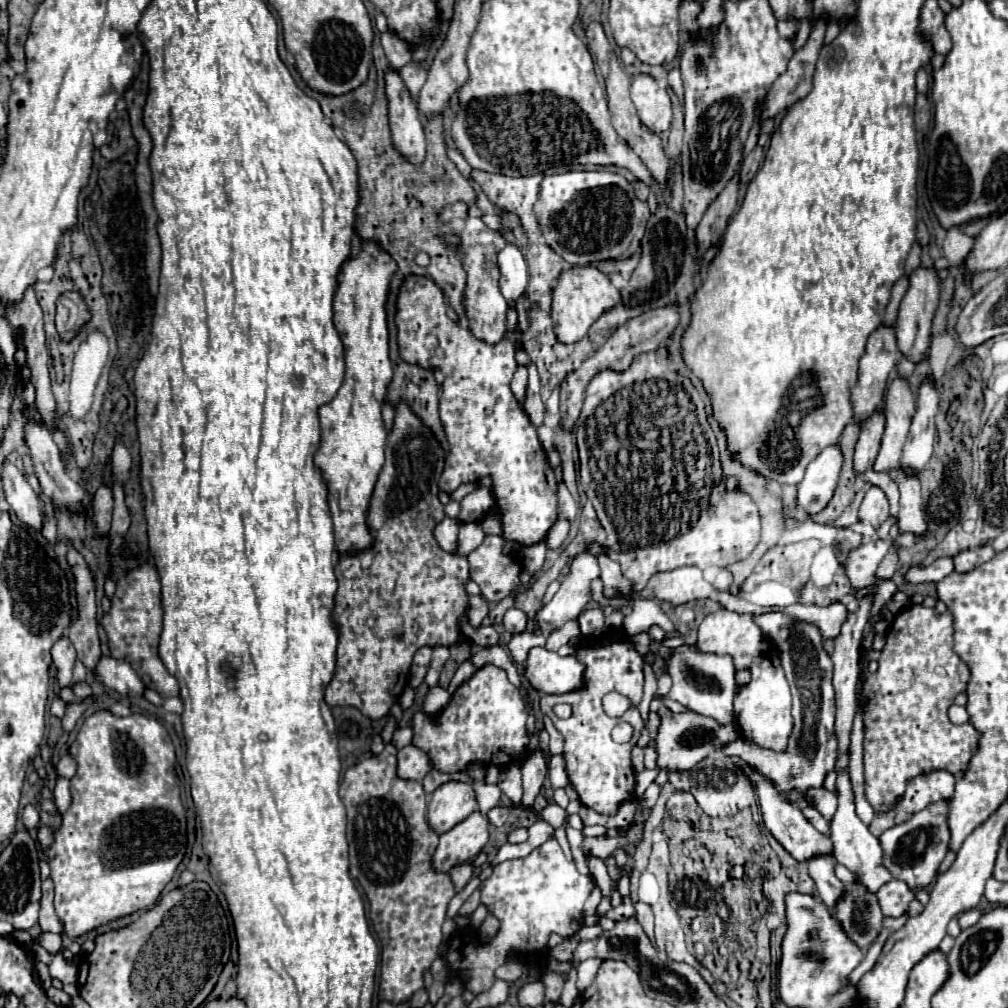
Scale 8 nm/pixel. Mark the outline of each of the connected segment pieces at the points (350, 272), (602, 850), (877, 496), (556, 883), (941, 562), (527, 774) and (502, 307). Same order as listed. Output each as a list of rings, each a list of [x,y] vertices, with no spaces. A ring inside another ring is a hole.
[[[363,242],[359,256],[349,258],[343,264],[333,302],[335,328],[345,346],[345,378],[335,398],[319,408],[323,432],[315,452],[315,468],[327,484],[335,550],[339,556],[345,556],[345,552],[361,552],[361,548],[373,544],[365,512],[369,512],[369,496],[373,496],[373,484],[385,462],[383,450],[387,432],[381,420],[381,406],[393,376],[385,302],[389,280],[395,270],[397,264],[387,252],[373,242]]]
[[[615,836],[615,838],[583,838],[583,844],[581,844],[581,850],[587,854],[587,856],[597,856],[601,860],[607,860],[615,854],[615,850],[623,848],[627,844],[627,838],[625,836]]]
[[[871,486],[861,502],[859,520],[879,528],[887,518],[889,518],[889,502],[885,498],[885,492],[879,486]]]
[[[549,838],[543,846],[539,846],[525,858],[507,860],[507,862],[497,864],[491,878],[481,882],[481,904],[485,904],[489,914],[493,914],[499,920],[499,930],[487,944],[479,942],[473,934],[461,934],[461,944],[459,944],[459,934],[455,934],[447,942],[447,948],[443,952],[449,972],[451,974],[459,972],[459,976],[463,978],[463,986],[475,994],[481,994],[491,988],[491,980],[495,982],[495,968],[501,966],[505,962],[505,958],[509,958],[511,954],[525,964],[529,964],[529,960],[535,960],[535,962],[543,960],[539,956],[545,954],[549,934],[553,934],[553,932],[555,934],[575,934],[581,928],[583,904],[585,904],[587,896],[591,894],[591,890],[593,890],[593,880],[589,876],[583,876],[577,872],[575,862],[563,854],[563,850],[555,838]]]
[[[939,558],[927,568],[911,568],[907,574],[907,580],[917,584],[917,582],[939,582],[945,576],[949,576],[955,570],[953,558]]]
[[[533,750],[527,758],[525,764],[521,766],[521,774],[523,774],[523,806],[533,806],[535,796],[539,794],[543,780],[547,778],[547,764],[545,758],[541,754],[541,750]]]
[[[467,218],[465,220],[465,228],[461,232],[461,250],[463,250],[463,266],[467,272],[467,290],[465,290],[465,310],[467,310],[467,318],[469,318],[469,328],[471,332],[489,344],[499,342],[505,332],[505,310],[507,310],[507,300],[503,298],[501,290],[499,290],[499,268],[495,264],[499,250],[505,246],[505,238],[497,232],[493,232],[491,228],[487,228],[483,224],[481,218]]]

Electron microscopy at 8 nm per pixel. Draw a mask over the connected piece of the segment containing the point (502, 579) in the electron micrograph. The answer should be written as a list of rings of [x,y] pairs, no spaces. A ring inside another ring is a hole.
[[[487,536],[483,544],[467,556],[471,580],[479,584],[481,596],[487,602],[501,602],[519,586],[521,566],[511,558],[503,558],[501,550],[503,538]]]

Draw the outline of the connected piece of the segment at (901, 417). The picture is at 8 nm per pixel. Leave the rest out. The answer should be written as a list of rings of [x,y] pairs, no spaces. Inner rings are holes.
[[[897,376],[889,384],[883,414],[885,414],[885,434],[873,470],[891,472],[893,468],[899,466],[897,462],[901,460],[901,450],[909,432],[911,418],[915,414],[915,396],[905,378]]]

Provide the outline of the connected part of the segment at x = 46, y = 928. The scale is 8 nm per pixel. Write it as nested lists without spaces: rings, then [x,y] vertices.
[[[45,880],[41,888],[41,910],[39,910],[39,926],[41,932],[61,934],[61,922],[53,910],[53,882]]]

